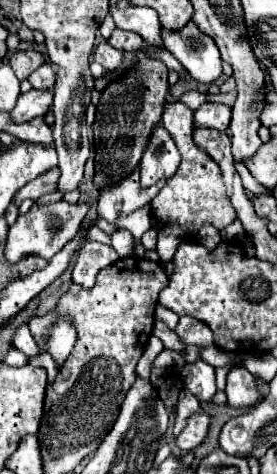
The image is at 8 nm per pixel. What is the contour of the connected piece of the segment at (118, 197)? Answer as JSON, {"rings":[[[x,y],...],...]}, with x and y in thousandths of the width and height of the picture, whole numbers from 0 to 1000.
{"rings":[[[487,352],[473,361],[473,373],[458,369],[422,390],[379,395],[357,407],[350,449],[357,449],[365,462],[386,462],[394,470],[415,470],[415,462],[437,449],[473,449],[473,445],[531,432],[574,407],[574,399],[588,390],[596,390],[596,382],[574,382],[538,399],[509,399],[509,390],[502,390],[502,352]]]}

